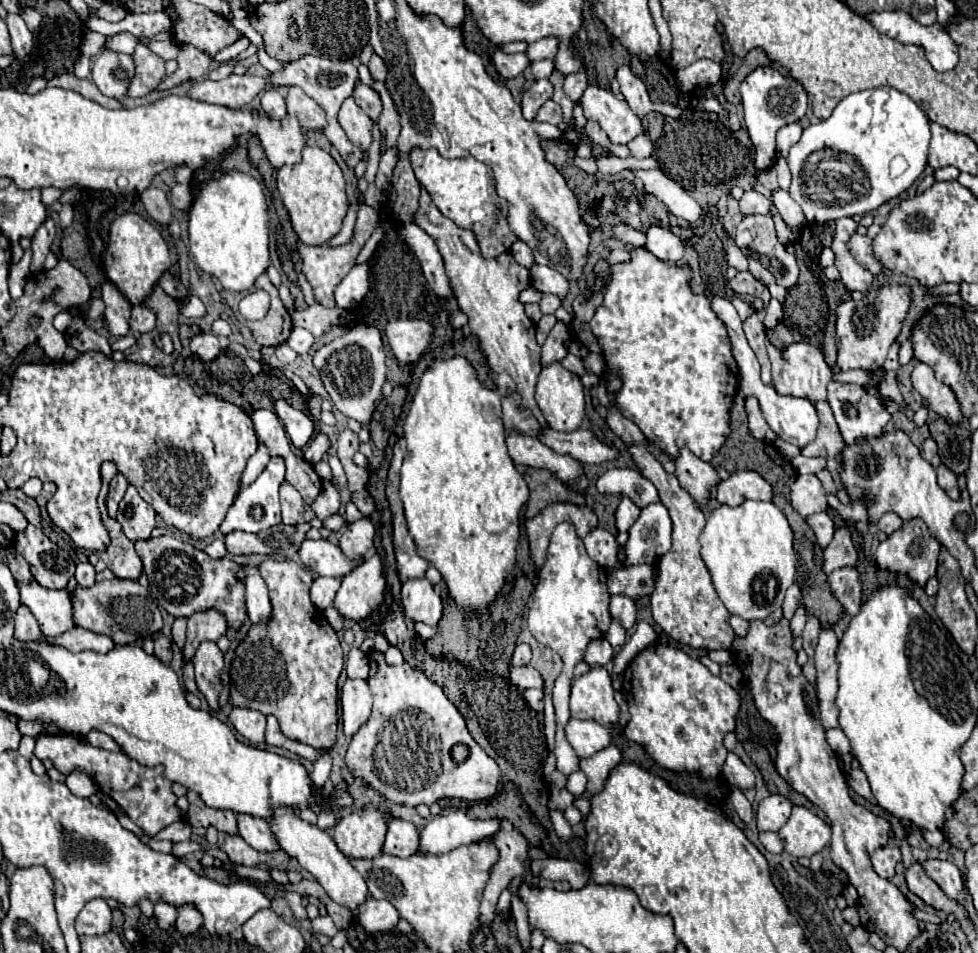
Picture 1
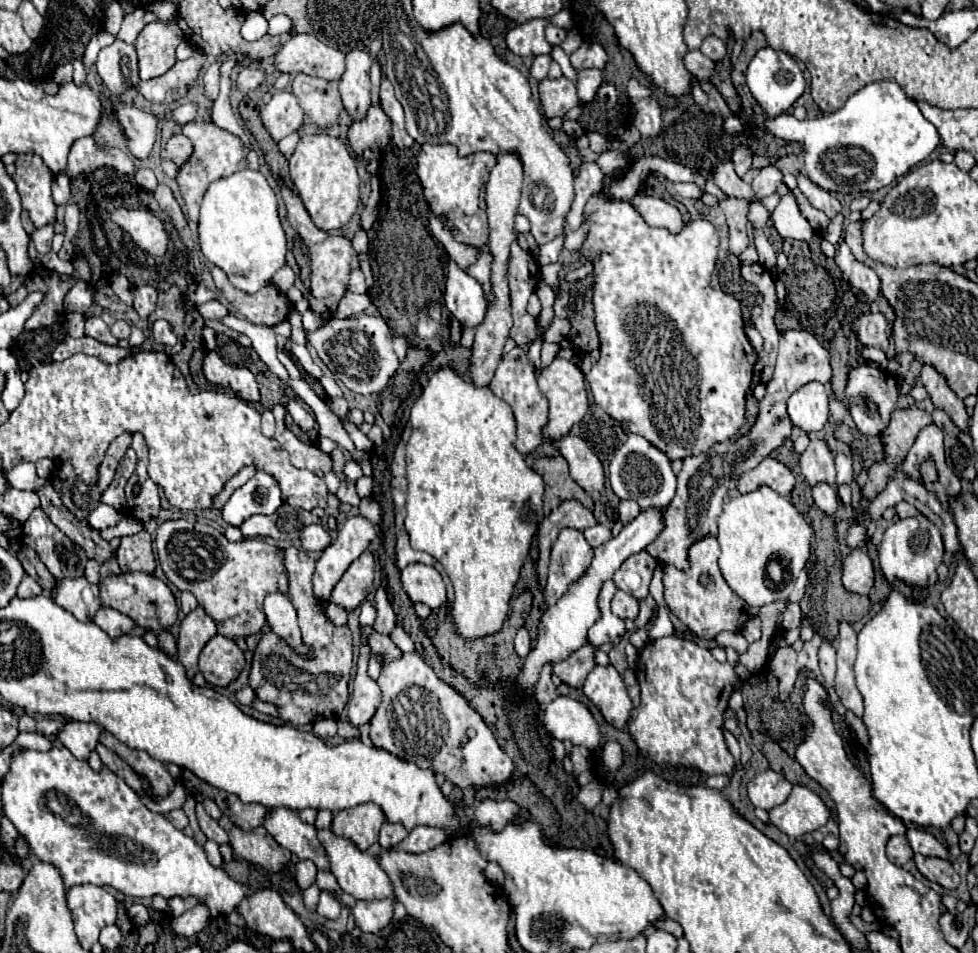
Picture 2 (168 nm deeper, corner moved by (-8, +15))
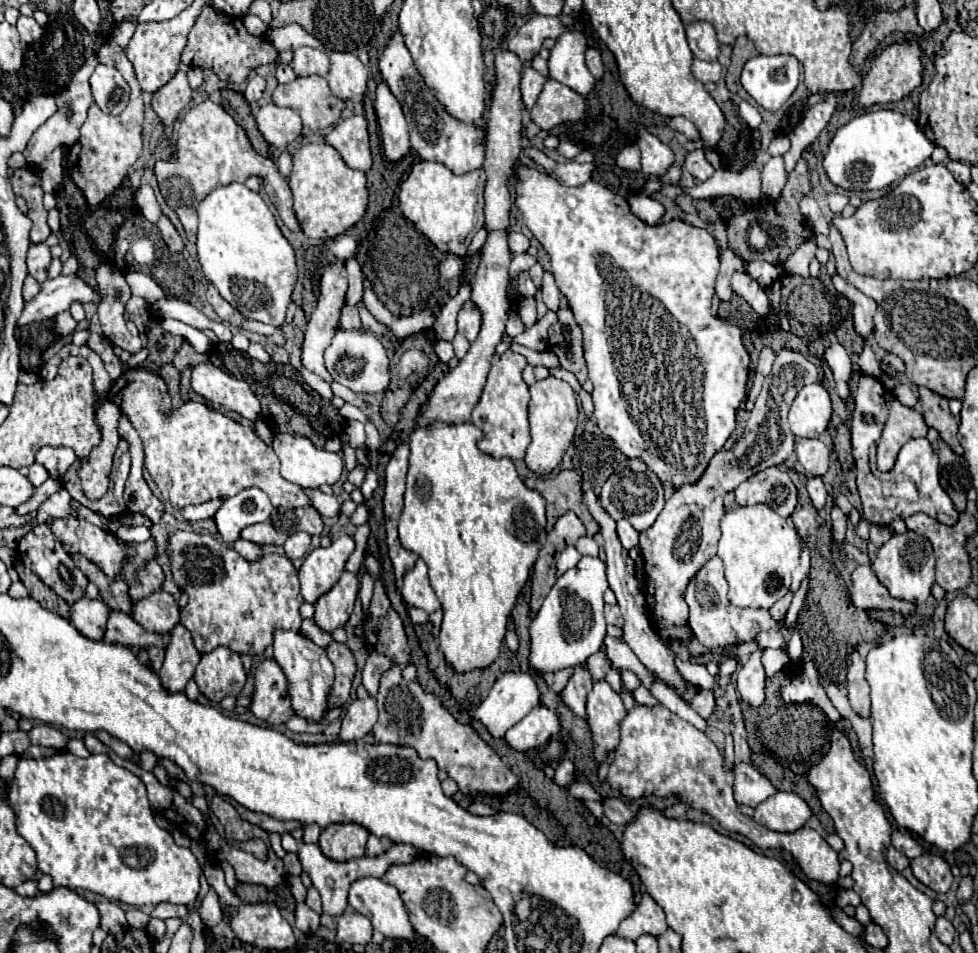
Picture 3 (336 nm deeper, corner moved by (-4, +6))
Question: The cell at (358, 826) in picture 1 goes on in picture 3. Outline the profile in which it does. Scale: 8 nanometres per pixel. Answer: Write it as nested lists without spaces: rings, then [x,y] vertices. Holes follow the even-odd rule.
[[[356,823],[328,825],[320,833],[320,849],[332,861],[350,861],[364,855],[368,831]]]

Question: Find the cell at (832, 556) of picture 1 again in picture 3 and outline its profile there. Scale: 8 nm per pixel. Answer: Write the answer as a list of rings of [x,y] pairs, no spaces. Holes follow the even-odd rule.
[[[894,401],[890,407],[890,417],[884,425],[882,439],[878,443],[876,465],[880,471],[890,471],[894,467],[900,447],[916,437],[926,437],[928,427],[924,417],[910,407],[904,407],[900,401]]]

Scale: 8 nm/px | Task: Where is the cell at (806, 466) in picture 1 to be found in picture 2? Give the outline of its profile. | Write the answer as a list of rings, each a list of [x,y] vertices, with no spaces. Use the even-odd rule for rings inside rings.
[[[834,454],[836,469],[836,484],[850,484],[852,482],[852,460],[846,454]]]

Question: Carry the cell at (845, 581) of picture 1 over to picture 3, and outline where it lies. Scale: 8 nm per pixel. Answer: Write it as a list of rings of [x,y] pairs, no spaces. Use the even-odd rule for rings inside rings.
[[[856,567],[852,573],[852,587],[850,587],[852,603],[860,609],[890,609],[900,611],[902,615],[910,615],[916,611],[916,605],[910,605],[908,601],[890,597],[888,589],[880,585],[876,575],[870,567]]]

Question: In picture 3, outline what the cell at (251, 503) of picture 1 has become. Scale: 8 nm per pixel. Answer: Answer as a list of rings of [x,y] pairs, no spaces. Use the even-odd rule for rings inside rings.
[[[250,487],[226,499],[222,507],[216,511],[214,521],[222,539],[226,543],[234,543],[244,527],[266,521],[270,517],[270,511],[272,503],[266,497],[266,493],[258,487]]]

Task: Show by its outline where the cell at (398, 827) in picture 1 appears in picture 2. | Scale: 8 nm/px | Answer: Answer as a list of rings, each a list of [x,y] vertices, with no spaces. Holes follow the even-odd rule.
[[[386,822],[380,830],[380,846],[394,846],[394,844],[400,844],[406,836],[410,834],[408,828],[404,828],[402,824],[394,824],[394,822]]]

